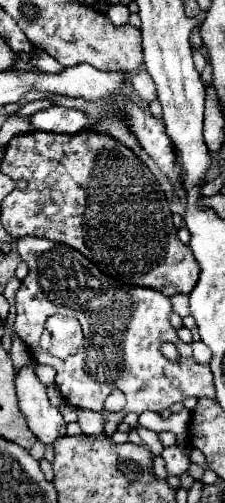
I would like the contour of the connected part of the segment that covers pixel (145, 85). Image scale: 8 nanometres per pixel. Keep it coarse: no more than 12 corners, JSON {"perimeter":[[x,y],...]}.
{"perimeter":[[147,71],[133,75],[135,93],[145,103],[157,99],[155,83]]}

